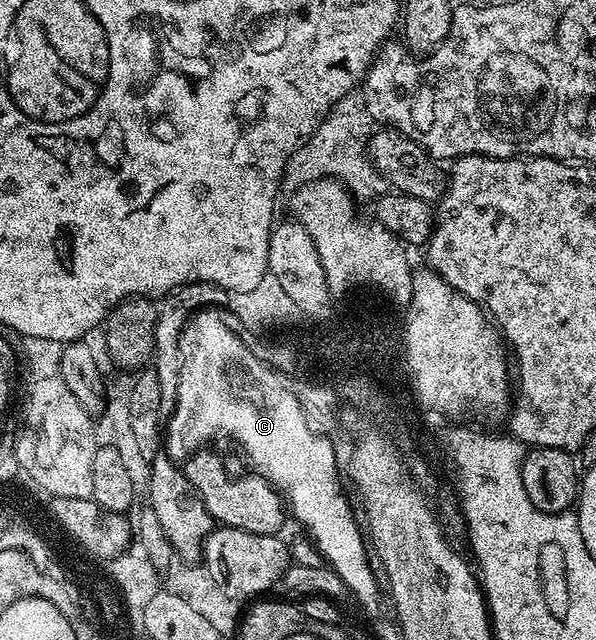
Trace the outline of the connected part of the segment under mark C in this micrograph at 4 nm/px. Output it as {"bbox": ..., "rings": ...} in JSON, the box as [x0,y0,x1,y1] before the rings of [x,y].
{"bbox":[165,310,379,616],"rings":[[[202,310],[195,313],[184,327],[180,335],[181,372],[177,379],[179,397],[175,400],[175,413],[170,413],[169,427],[165,432],[165,455],[168,460],[185,462],[194,452],[206,449],[210,440],[236,440],[243,447],[245,455],[251,459],[256,473],[268,480],[285,497],[289,512],[300,520],[312,542],[319,548],[324,561],[345,582],[348,593],[368,612],[375,616],[379,612],[379,580],[371,573],[371,564],[367,561],[369,548],[365,536],[359,533],[359,524],[343,497],[343,488],[339,485],[340,465],[331,468],[331,452],[336,448],[327,448],[323,440],[315,440],[311,432],[307,432],[307,424],[303,424],[303,416],[299,416],[299,408],[295,408],[295,400],[291,396],[283,396],[283,392],[275,392],[271,388],[271,380],[263,380],[263,376],[255,376],[259,384],[250,386],[243,396],[249,400],[235,400],[239,396],[239,384],[235,384],[235,369],[239,365],[247,368],[251,364],[252,349],[247,349],[239,341],[239,336],[218,316],[215,310]]]}

